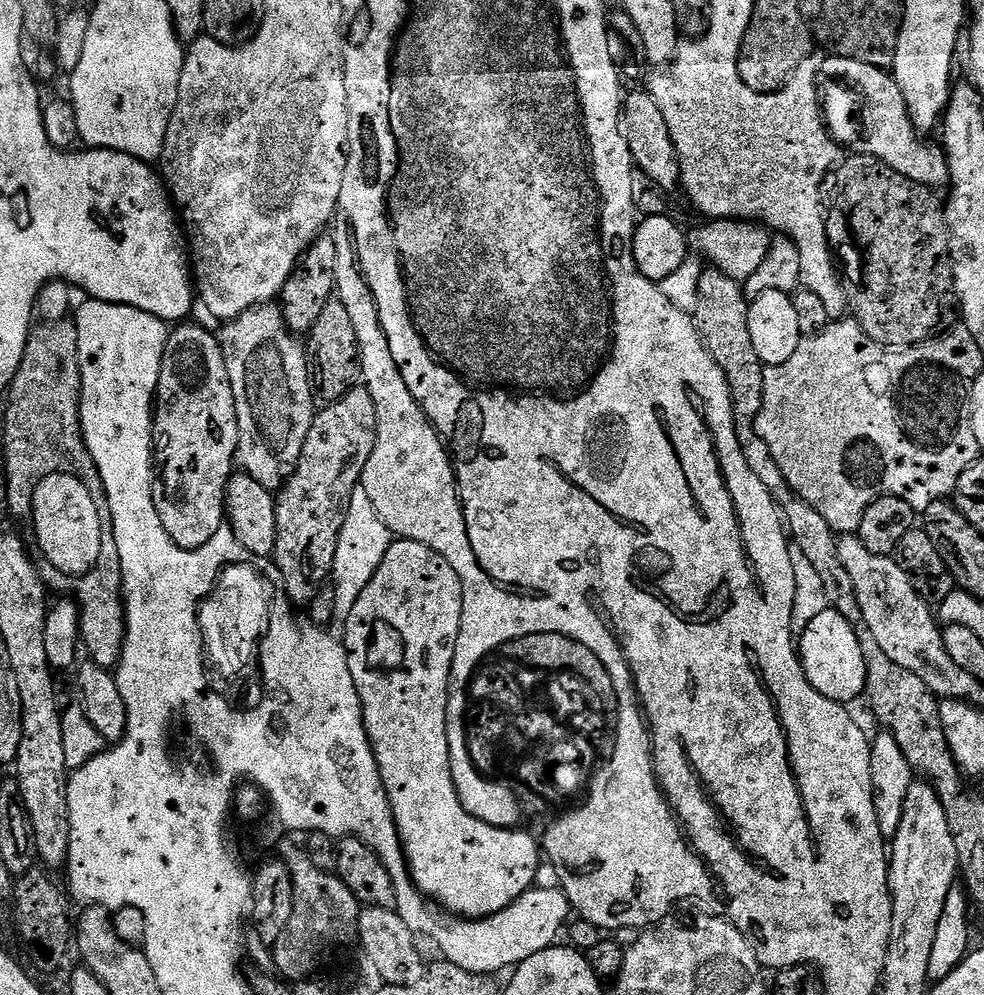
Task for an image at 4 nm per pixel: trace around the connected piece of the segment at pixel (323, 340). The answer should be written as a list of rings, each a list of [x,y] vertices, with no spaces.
[[[339,298],[329,300],[322,314],[318,314],[318,322],[314,322],[306,334],[306,351],[310,361],[312,399],[317,405],[337,404],[351,388],[361,383],[358,334],[346,306]]]

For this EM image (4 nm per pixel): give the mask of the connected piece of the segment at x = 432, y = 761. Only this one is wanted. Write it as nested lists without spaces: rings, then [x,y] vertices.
[[[393,539],[390,550],[386,550],[386,558],[382,558],[382,566],[370,578],[366,590],[356,596],[354,606],[348,613],[342,631],[344,649],[348,652],[350,674],[354,678],[354,686],[358,690],[360,707],[364,710],[364,725],[368,731],[368,741],[372,744],[372,753],[378,762],[380,777],[388,795],[388,801],[394,814],[396,829],[400,835],[400,845],[404,848],[404,857],[408,859],[408,871],[412,873],[412,881],[429,900],[440,905],[445,912],[467,918],[481,920],[484,916],[493,916],[498,910],[510,906],[523,892],[535,885],[535,872],[542,863],[542,848],[532,836],[521,830],[490,826],[478,818],[474,818],[462,806],[458,798],[458,790],[454,786],[454,778],[450,770],[450,746],[446,734],[446,706],[448,705],[448,683],[450,682],[451,663],[454,657],[455,642],[458,639],[459,627],[462,626],[462,582],[458,582],[458,574],[454,574],[454,566],[446,562],[430,546],[422,546],[422,542]]]

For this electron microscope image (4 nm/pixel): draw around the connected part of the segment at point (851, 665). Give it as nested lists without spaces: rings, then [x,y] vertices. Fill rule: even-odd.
[[[828,607],[810,626],[806,626],[804,635],[798,640],[798,655],[800,665],[804,667],[806,678],[818,694],[830,698],[834,702],[845,706],[851,705],[851,700],[856,700],[866,692],[866,658],[862,654],[862,646],[858,642],[858,634],[842,618],[842,614]]]

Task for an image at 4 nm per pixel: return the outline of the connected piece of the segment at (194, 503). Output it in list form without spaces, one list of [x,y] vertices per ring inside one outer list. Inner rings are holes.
[[[184,322],[173,327],[168,333],[168,341],[164,347],[164,357],[160,360],[160,377],[154,397],[154,479],[152,482],[152,504],[158,510],[158,518],[162,518],[162,526],[166,534],[180,548],[201,548],[218,534],[220,528],[225,527],[225,488],[228,480],[234,473],[234,461],[237,459],[236,447],[238,446],[238,418],[236,417],[236,403],[234,390],[230,386],[230,374],[226,374],[226,362],[220,349],[219,339],[212,336],[200,324]]]

